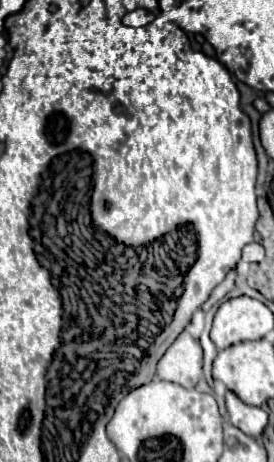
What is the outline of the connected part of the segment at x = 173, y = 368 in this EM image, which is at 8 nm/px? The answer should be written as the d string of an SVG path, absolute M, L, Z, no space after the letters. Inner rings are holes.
M183 332L159 360L157 376L161 380L185 388L195 388L201 378L201 366L203 366L203 352L199 342L191 338L187 332Z

